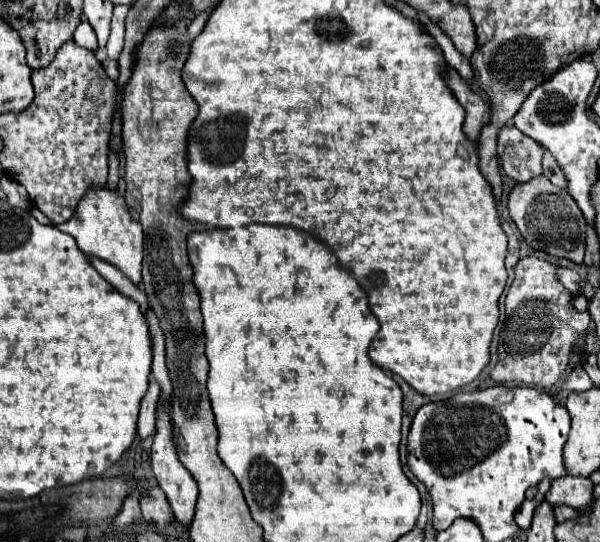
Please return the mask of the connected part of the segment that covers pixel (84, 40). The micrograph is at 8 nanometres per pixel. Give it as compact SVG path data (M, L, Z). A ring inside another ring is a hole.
M81 19L81 23L77 25L77 31L73 33L73 39L77 39L77 43L85 49L91 49L95 51L97 49L97 39L95 39L95 31L93 27L89 25L89 21Z

